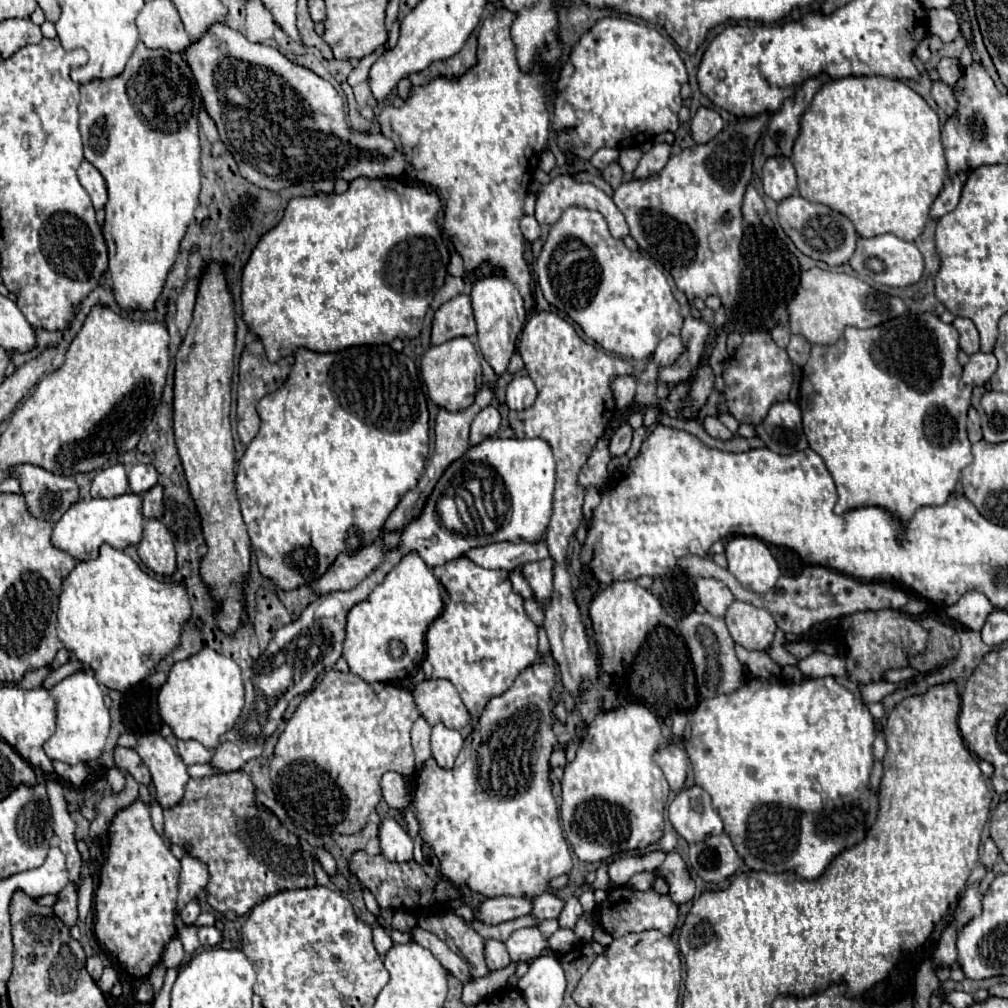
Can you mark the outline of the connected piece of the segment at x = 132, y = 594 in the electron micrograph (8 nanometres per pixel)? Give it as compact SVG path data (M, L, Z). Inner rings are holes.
M104 543L96 559L78 561L70 575L64 579L58 603L56 631L64 649L72 653L70 659L84 663L96 675L100 685L114 691L126 691L154 673L158 661L164 659L178 645L180 627L186 623L188 617L190 603L184 587L152 579L138 567L132 557Z

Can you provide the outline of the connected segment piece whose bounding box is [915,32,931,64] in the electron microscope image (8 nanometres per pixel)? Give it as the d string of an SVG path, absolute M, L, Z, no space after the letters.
M928 32L926 37L920 41L918 47L916 48L915 54L920 59L920 61L924 64L928 63L931 58L931 52L929 50L929 40L931 34Z

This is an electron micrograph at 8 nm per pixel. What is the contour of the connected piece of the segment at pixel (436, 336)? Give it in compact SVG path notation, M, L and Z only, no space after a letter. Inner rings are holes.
M456 295L442 303L434 313L432 323L432 345L440 345L456 337L476 335L476 321L468 295Z

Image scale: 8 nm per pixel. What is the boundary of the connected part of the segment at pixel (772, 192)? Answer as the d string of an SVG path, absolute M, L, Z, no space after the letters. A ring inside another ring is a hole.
M786 157L768 159L764 163L762 185L764 185L764 193L778 203L784 201L788 195L794 195L798 191L798 181L792 161Z

